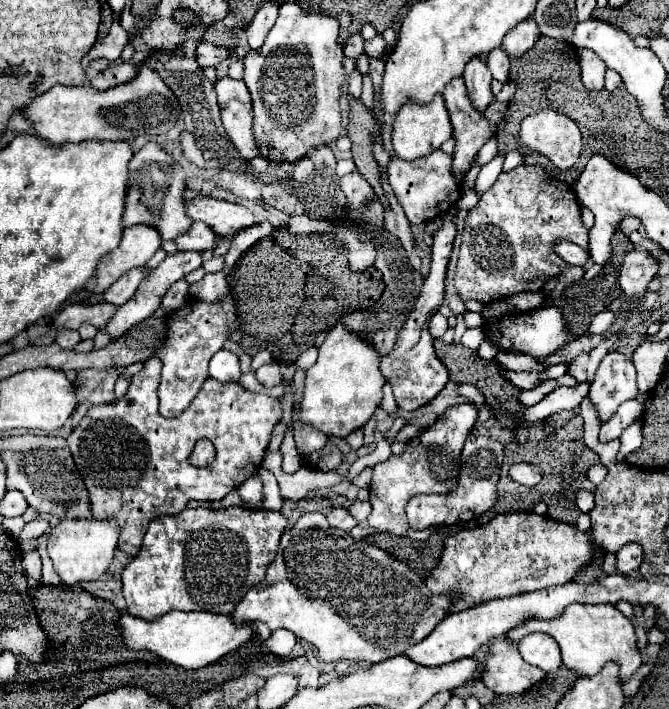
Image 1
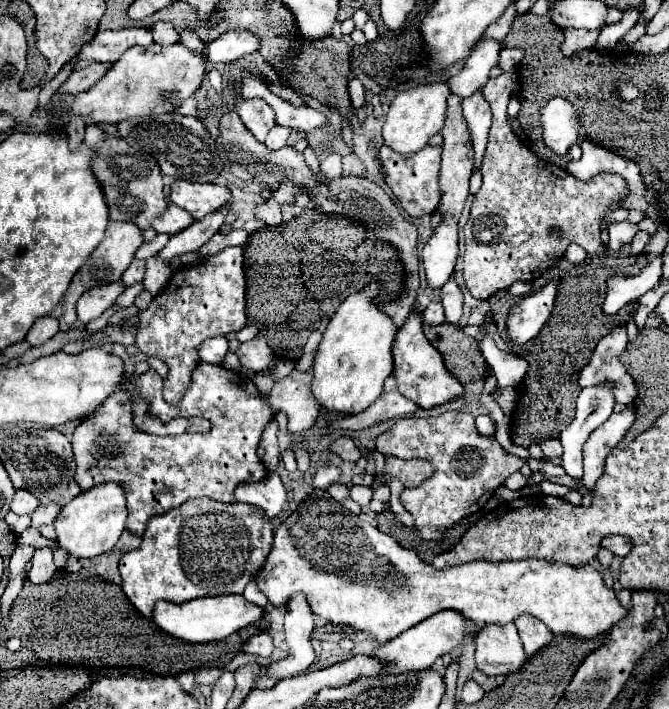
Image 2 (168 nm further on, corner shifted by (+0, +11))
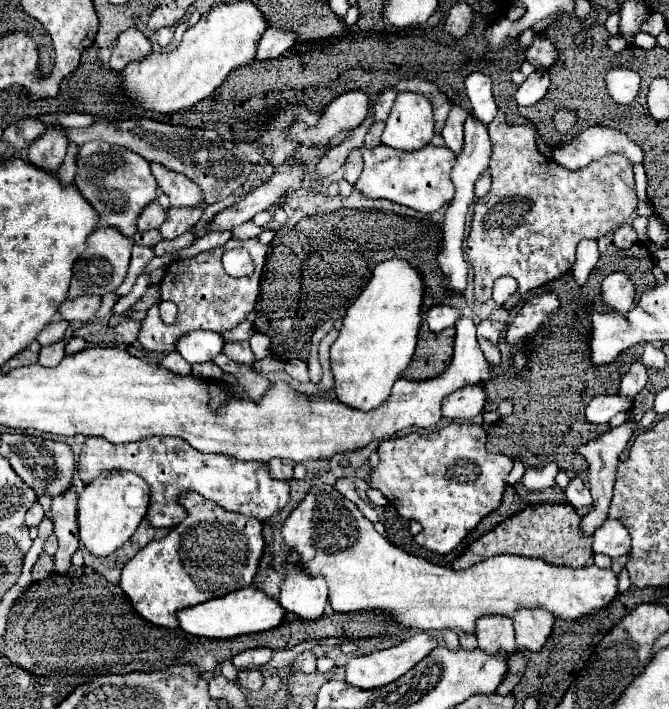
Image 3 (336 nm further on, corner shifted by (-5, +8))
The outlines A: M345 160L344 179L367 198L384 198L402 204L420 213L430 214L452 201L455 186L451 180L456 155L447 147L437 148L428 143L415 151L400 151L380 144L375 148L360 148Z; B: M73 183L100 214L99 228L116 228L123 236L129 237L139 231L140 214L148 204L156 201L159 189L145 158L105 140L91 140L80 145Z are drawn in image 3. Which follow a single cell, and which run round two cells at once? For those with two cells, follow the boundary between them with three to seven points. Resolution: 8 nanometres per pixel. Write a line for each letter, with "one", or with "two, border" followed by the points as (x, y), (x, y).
A: two, border (361, 153), (362, 169), (355, 181), (355, 185)
B: one

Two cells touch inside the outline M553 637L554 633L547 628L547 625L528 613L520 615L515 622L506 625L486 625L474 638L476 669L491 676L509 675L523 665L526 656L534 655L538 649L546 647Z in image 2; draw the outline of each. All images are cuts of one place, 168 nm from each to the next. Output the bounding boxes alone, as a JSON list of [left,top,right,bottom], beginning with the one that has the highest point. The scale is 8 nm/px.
[[514,613,554,656],[474,622,526,675]]

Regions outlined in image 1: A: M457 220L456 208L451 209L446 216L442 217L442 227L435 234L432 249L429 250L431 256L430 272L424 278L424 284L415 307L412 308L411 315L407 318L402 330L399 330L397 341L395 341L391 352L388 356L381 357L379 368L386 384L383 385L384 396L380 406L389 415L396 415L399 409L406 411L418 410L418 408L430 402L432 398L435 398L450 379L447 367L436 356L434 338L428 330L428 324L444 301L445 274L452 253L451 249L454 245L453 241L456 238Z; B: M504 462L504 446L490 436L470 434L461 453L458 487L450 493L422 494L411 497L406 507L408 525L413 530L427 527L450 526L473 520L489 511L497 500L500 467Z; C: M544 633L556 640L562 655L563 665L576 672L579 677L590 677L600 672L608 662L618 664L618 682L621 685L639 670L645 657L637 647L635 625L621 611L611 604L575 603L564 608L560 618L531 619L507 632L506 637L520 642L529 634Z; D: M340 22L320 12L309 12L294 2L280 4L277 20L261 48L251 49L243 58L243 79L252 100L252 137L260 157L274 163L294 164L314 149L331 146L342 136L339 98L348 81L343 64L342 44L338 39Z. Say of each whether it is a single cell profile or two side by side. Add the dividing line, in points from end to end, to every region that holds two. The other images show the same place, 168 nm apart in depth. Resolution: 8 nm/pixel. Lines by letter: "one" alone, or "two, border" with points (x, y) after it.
A: two, border (386, 383), (391, 387), (398, 409)
B: one
C: one
D: one

